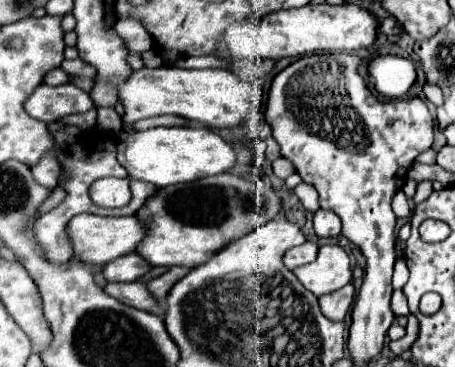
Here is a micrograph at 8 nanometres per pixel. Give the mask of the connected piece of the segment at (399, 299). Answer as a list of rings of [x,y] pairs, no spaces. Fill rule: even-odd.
[[[393,291],[393,297],[391,297],[391,311],[395,315],[409,315],[409,307],[407,307],[407,299],[401,291]]]

